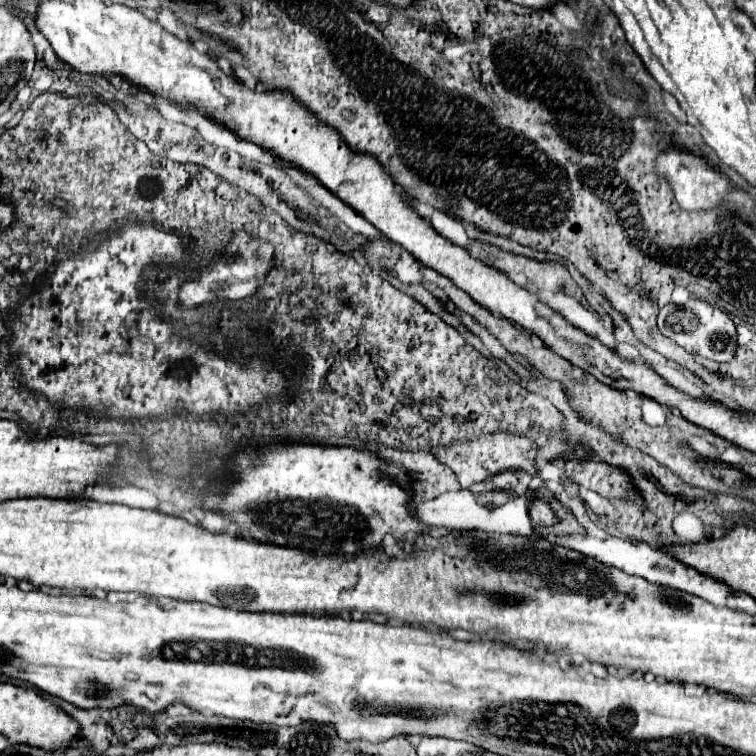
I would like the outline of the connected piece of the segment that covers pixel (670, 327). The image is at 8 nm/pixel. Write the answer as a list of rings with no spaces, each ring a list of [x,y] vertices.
[[[690,300],[684,306],[676,306],[676,304],[664,306],[658,314],[658,328],[666,338],[680,344],[686,352],[700,354],[714,362],[730,362],[738,348],[736,324],[732,322],[730,314],[702,300]]]

